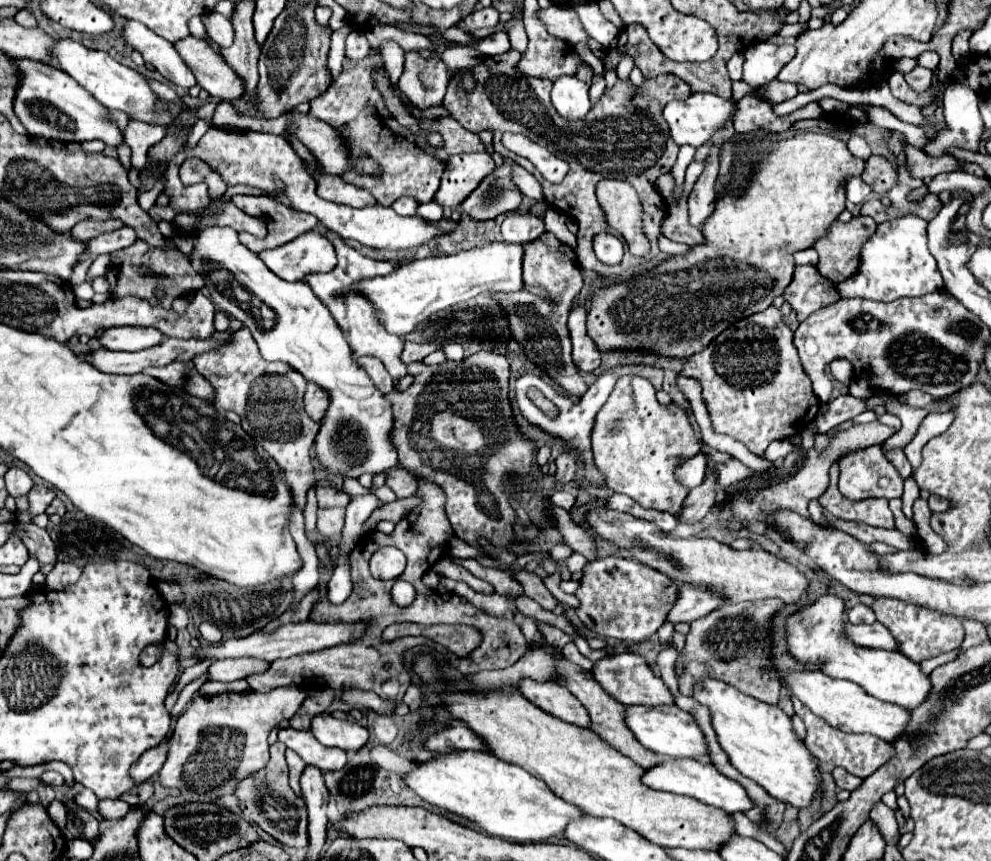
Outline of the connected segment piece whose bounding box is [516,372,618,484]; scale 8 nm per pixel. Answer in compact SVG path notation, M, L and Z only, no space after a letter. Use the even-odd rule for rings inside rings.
M604 372L604 374L600 374L600 376L598 376L598 380L596 380L594 384L590 384L590 388L588 388L588 392L582 396L582 400L578 400L578 404L576 404L576 402L572 402L572 400L568 400L568 396L562 396L562 394L554 392L554 390L552 390L546 382L542 382L538 376L520 376L520 378L518 378L518 382L516 382L516 400L518 400L520 414L522 414L528 422L532 422L532 424L540 426L542 430L550 432L552 436L560 436L560 438L564 438L564 440L568 442L568 446L570 446L570 448L578 450L578 452L580 452L580 456L582 456L582 458L584 458L584 462L586 462L586 468L588 468L586 478L588 478L590 482L596 482L596 484L604 484L604 476L598 472L598 468L594 466L594 460L592 460L590 432L592 432L592 426L594 426L594 418L596 418L598 410L604 406L604 402L608 400L610 392L614 390L616 380L618 380L618 378L616 378L616 374L614 374L614 372ZM530 388L538 388L538 390L548 398L548 400L552 400L552 402L558 406L558 418L546 418L546 414L542 414L542 412L538 412L538 410L536 410L534 402L530 402L530 398L526 396Z

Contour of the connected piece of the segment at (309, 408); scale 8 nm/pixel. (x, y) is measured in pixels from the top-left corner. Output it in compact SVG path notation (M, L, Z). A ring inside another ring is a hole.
M308 382L306 396L304 396L304 408L308 416L316 422L320 422L330 406L330 394L326 394L320 386L314 386L314 382Z

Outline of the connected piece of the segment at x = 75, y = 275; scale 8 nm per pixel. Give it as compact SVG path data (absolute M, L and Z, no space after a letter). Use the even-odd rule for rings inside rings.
M84 258L84 260L80 260L74 268L72 268L72 276L70 276L70 284L76 288L76 286L80 286L84 280L86 280L86 270L88 270L88 266L90 266L90 262L92 262L92 258Z

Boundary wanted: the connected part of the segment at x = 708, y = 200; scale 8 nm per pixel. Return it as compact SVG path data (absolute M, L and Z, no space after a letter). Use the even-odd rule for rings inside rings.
M712 148L712 152L708 154L706 168L688 196L688 222L694 228L702 228L704 222L710 218L710 212L714 212L716 208L716 192L714 192L716 176L718 176L718 148Z

